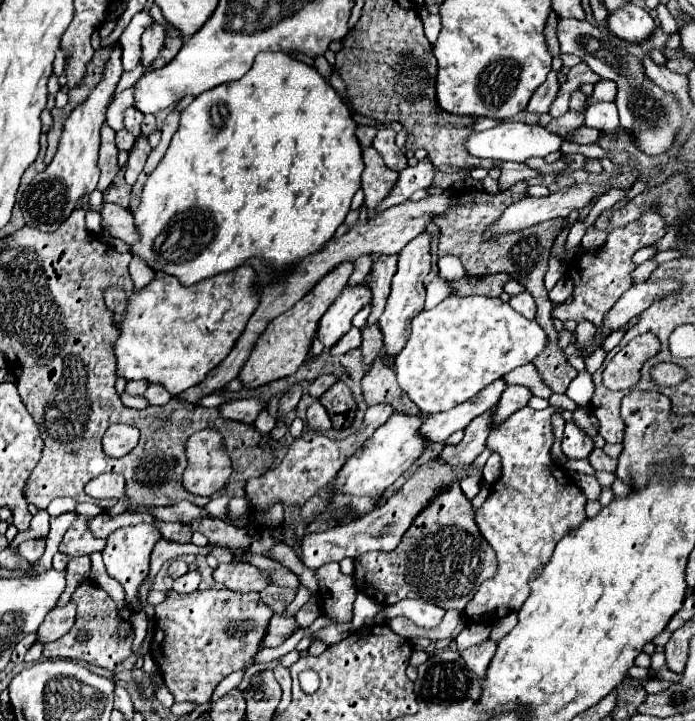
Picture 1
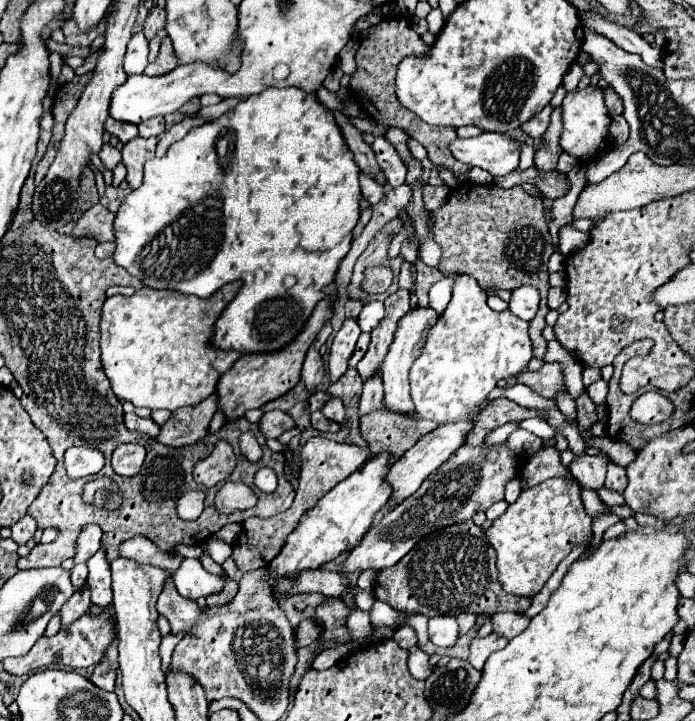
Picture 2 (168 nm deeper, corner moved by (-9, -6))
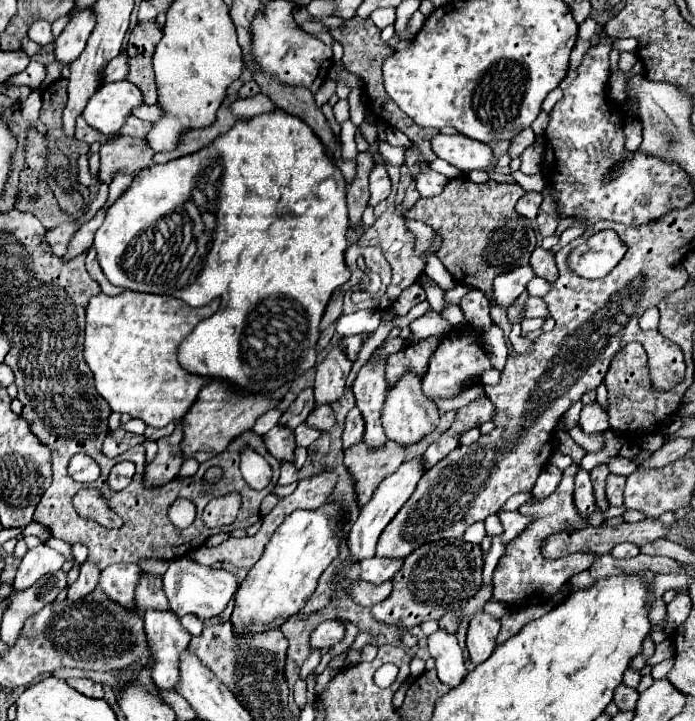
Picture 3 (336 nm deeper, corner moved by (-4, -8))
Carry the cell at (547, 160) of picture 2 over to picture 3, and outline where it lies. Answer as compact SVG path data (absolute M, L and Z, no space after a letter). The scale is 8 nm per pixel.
M525 193L517 203L517 213L521 213L527 219L535 219L541 205L541 193Z

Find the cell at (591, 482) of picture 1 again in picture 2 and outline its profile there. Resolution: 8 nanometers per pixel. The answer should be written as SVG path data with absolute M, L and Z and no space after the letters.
M602 513L602 515L598 515L592 524L593 541L591 547L597 547L603 541L605 531L614 525L614 523L618 523L618 521L620 521L620 517L614 515L614 513Z

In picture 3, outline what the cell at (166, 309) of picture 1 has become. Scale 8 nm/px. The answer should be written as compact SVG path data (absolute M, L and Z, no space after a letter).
M123 291L121 295L95 295L87 305L87 325L85 325L85 343L83 357L89 365L97 393L109 403L111 411L127 413L131 417L139 417L145 425L165 427L171 421L177 423L187 413L189 405L193 405L199 389L207 383L203 377L193 377L175 361L175 349L179 347L179 339L187 337L187 333L201 321L211 317L219 307L219 299L211 301L205 307L189 307L187 303L169 297L169 295L149 295L137 291Z

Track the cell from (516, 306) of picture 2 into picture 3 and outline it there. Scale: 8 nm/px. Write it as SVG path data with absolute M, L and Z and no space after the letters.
M521 266L519 269L501 273L493 281L493 299L501 303L505 309L511 307L511 303L525 291L527 281L531 281L535 275L529 266Z

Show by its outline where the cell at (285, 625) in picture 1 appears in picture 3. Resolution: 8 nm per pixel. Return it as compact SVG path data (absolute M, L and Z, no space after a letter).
M341 619L323 621L311 635L311 647L325 649L339 643L343 637L345 637L345 623Z

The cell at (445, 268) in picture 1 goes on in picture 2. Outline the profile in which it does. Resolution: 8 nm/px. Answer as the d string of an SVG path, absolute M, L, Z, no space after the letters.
M456 275L452 301L446 307L446 311L438 317L436 325L430 329L424 349L410 369L410 395L416 407L416 415L434 423L450 423L476 415L488 403L488 395L492 389L496 389L496 383L500 379L516 377L528 369L528 363L534 357L528 329L530 323L516 317L510 309L490 309L486 305L486 291L478 285L478 281L472 275Z

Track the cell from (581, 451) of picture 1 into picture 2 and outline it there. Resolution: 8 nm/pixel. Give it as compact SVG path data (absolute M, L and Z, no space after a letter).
M578 455L572 459L568 465L568 471L582 483L582 487L588 489L598 489L604 485L604 475L606 475L606 465L608 465L606 455Z

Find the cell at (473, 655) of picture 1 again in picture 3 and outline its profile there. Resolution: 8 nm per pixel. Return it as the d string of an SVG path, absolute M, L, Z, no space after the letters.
M479 611L471 617L467 631L467 649L475 665L483 663L493 653L499 629L501 629L501 619L485 611Z

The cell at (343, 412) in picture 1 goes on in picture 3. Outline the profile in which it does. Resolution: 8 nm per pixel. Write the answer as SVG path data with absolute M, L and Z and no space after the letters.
M323 405L323 407L317 407L305 421L307 425L319 429L319 431L329 431L333 425L335 425L335 413L329 405Z

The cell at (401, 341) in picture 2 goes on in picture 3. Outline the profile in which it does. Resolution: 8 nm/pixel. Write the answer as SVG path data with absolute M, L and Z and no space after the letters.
M407 371L395 387L389 387L387 401L383 407L383 427L391 441L407 447L417 441L421 441L425 435L435 431L439 427L439 411L437 407L427 401L427 397L421 391L421 379L415 377L413 371Z

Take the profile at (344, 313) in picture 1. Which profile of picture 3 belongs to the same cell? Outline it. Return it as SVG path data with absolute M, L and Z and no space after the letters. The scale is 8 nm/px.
M339 347L333 349L321 365L317 365L317 377L315 377L315 405L317 407L331 405L341 399L349 371L351 371L351 361L343 357L343 351Z

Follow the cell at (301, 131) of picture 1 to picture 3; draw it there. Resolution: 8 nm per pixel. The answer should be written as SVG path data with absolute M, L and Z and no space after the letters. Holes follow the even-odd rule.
M277 109L275 113L265 113L259 117L251 117L245 123L233 125L211 149L203 149L203 153L193 153L191 157L181 157L165 165L153 165L135 179L131 189L107 211L107 217L103 225L95 233L95 251L97 251L97 261L105 273L105 277L123 289L131 291L141 291L141 293L157 293L157 295L171 295L187 305L207 305L215 297L221 299L221 305L215 315L209 319L203 319L181 343L177 349L177 361L179 365L193 375L201 375L207 379L215 381L225 381L231 387L251 393L251 395L269 395L283 387L285 383L291 383L305 371L309 371L315 365L317 359L317 339L321 335L319 323L325 313L325 307L331 299L331 293L343 285L349 279L349 269L345 265L345 249L347 249L347 227L349 227L349 217L347 217L347 203L345 203L345 179L341 171L327 159L323 151L323 143L299 121L297 117L291 117L289 113L283 113ZM189 243L197 243L197 253L193 255L191 263L187 269L183 269L181 257L187 251Z

